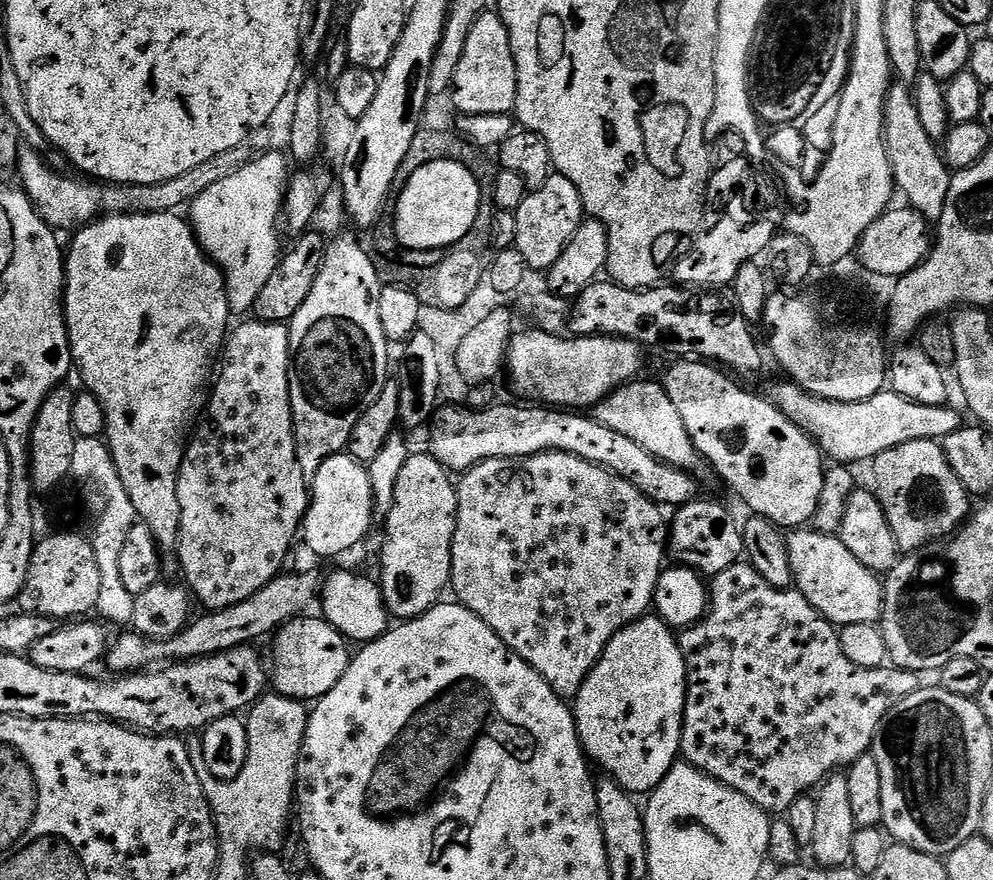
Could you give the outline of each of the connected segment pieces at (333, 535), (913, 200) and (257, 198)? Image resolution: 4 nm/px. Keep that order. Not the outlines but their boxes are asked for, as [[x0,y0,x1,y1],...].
[[302,454,372,558],[884,82,953,222],[190,150,290,313]]

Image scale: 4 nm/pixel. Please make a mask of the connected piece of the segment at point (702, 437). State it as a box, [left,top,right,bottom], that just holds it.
[662,358,826,530]

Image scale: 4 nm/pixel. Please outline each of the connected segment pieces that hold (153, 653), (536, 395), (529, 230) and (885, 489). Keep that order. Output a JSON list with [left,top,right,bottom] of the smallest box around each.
[[106,571,322,674],[506,330,645,410],[514,174,586,274],[871,440,969,553]]

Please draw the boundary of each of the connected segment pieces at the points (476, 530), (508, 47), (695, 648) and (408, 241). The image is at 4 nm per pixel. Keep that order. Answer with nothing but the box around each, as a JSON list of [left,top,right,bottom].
[[451,452,669,702],[450,10,518,116],[678,562,922,814],[394,161,480,251]]

